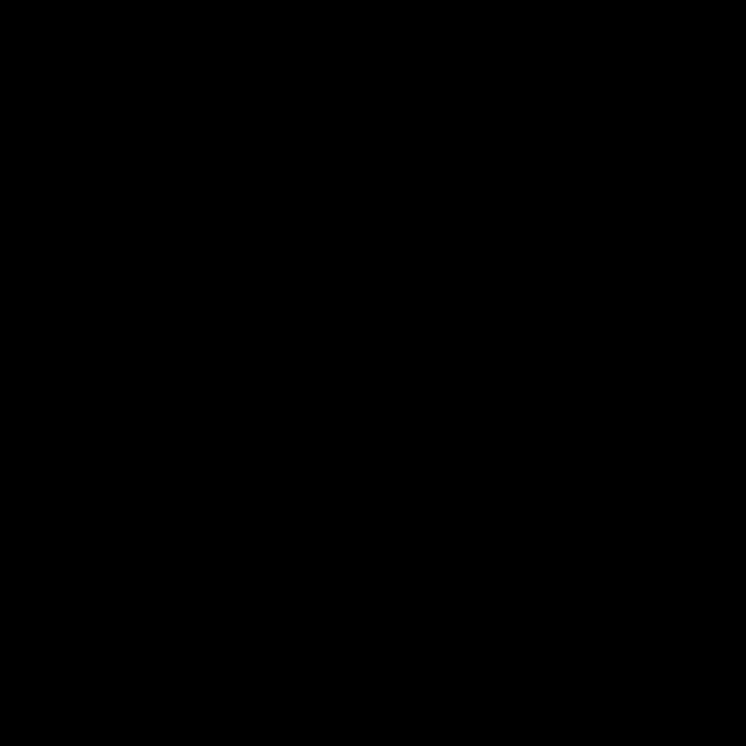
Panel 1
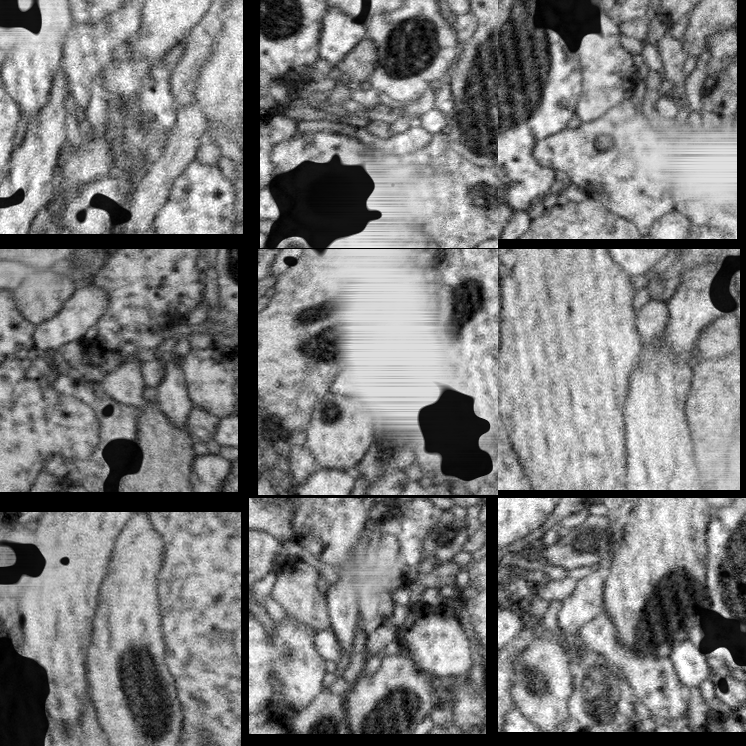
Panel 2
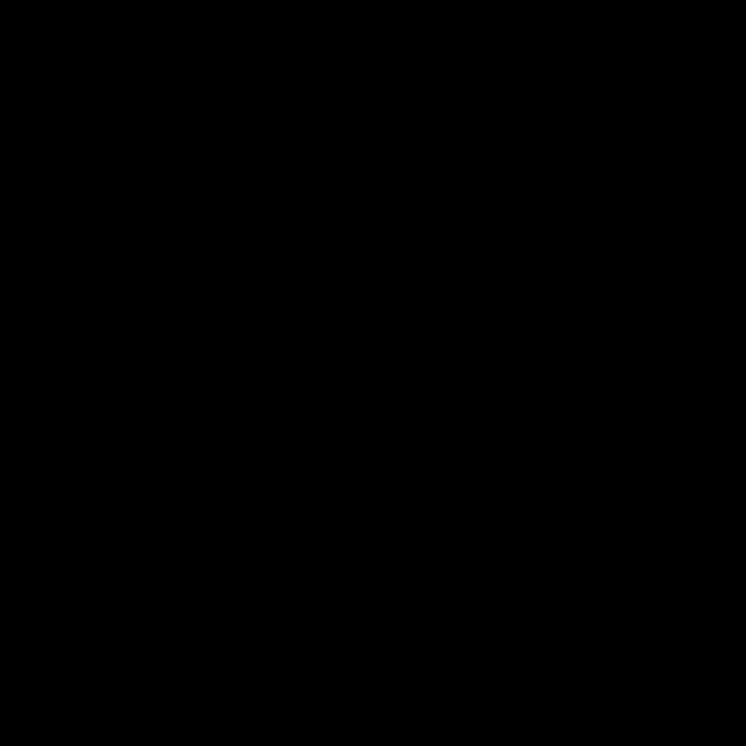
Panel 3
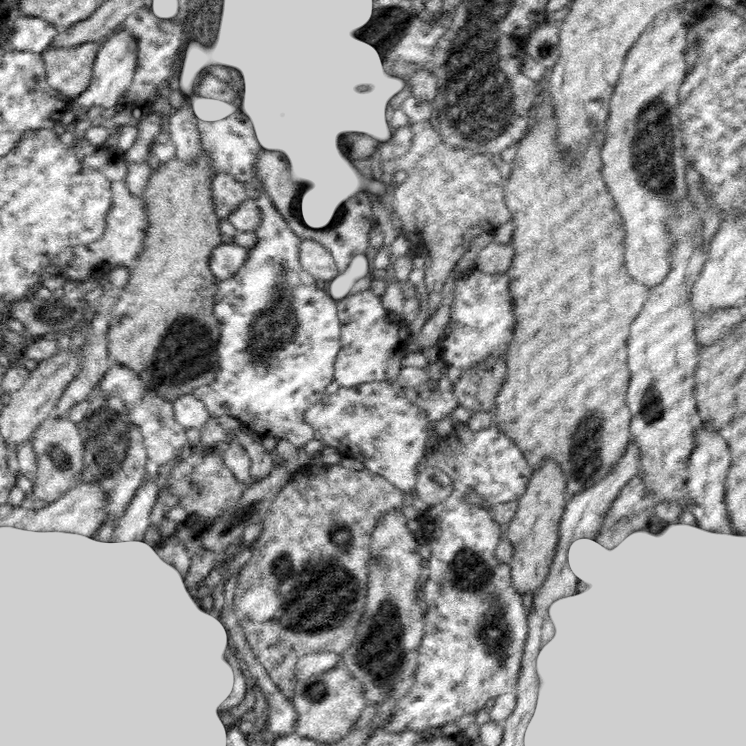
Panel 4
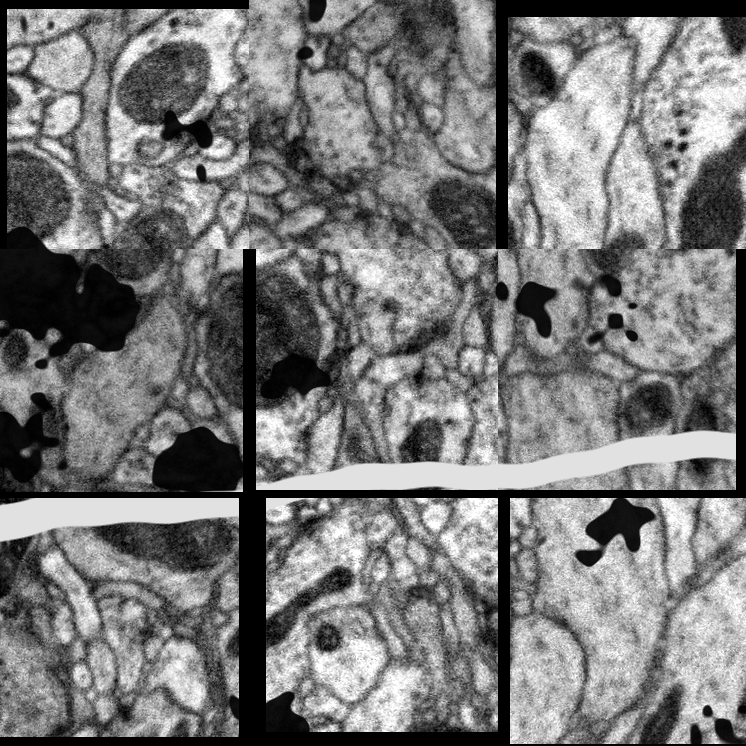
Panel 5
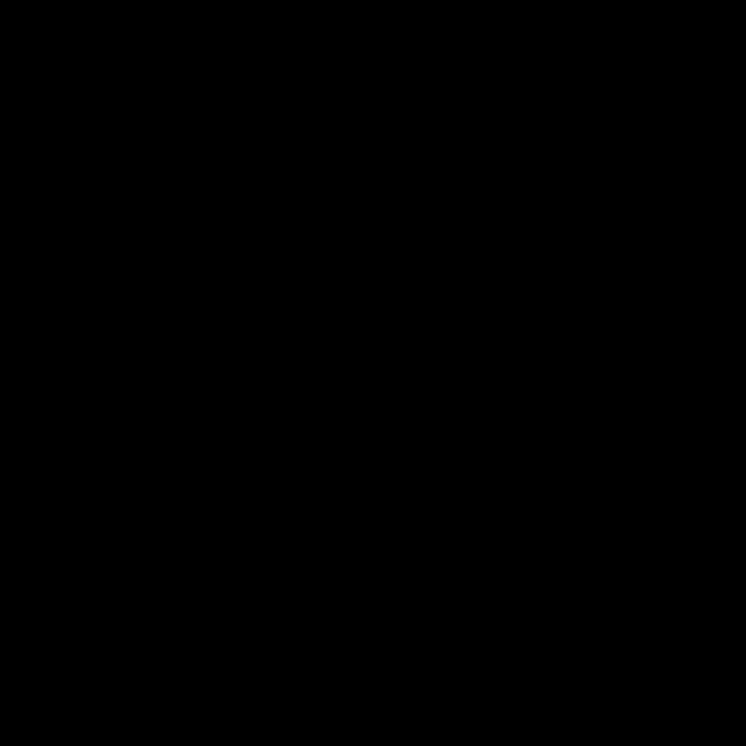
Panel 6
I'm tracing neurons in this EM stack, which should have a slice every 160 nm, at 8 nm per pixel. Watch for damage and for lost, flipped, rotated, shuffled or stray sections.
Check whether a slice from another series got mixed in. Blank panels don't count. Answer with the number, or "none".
none

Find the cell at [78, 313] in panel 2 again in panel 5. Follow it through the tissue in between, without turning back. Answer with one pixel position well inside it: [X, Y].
[64, 112]

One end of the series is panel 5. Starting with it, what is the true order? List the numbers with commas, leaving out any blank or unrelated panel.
5, 2, 4

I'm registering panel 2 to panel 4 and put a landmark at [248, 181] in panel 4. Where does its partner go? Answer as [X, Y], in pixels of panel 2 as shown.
[268, 170]

